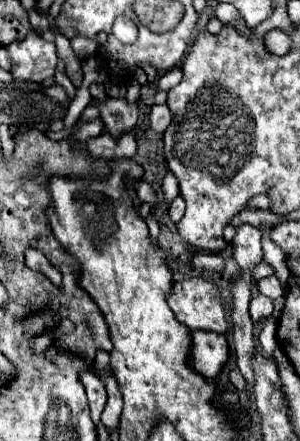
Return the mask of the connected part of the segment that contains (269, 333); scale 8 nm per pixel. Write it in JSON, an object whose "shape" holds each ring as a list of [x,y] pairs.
{"shape":[[[267,318],[265,325],[259,335],[259,343],[266,353],[272,355],[278,345],[276,338],[277,326],[273,326],[277,325],[277,321],[274,318]]]}

